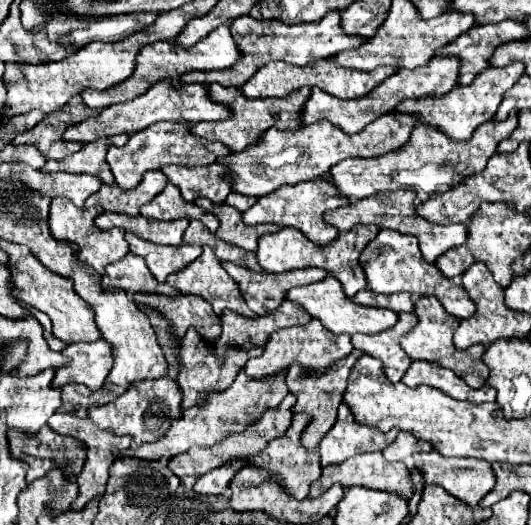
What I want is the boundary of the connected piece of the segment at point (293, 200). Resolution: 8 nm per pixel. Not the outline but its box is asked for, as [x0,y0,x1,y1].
[242,179,348,245]

